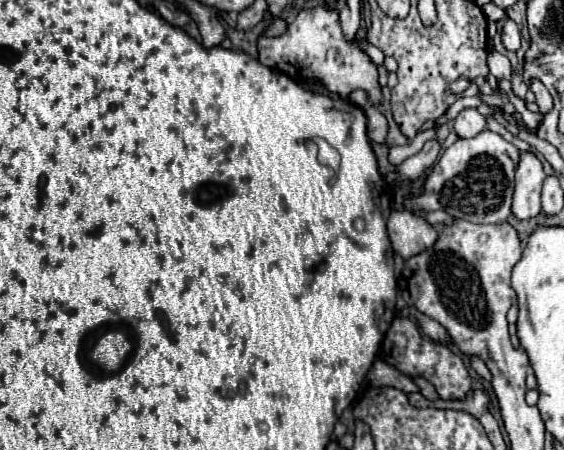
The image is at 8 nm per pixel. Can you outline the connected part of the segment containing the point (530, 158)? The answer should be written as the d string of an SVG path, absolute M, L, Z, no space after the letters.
M531 150L521 152L515 178L513 214L517 218L531 218L541 212L541 186L545 180L543 164Z

